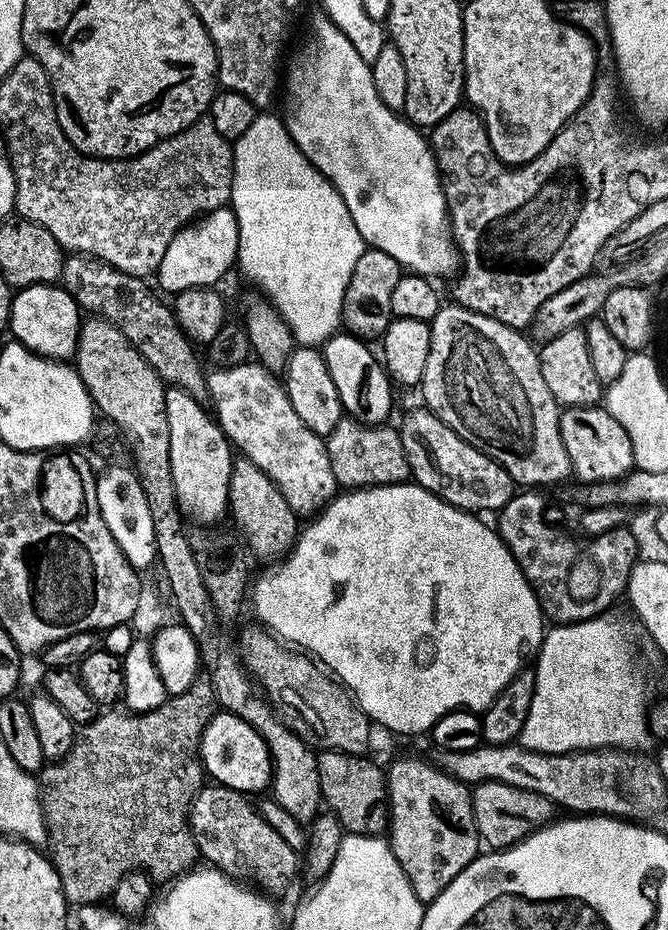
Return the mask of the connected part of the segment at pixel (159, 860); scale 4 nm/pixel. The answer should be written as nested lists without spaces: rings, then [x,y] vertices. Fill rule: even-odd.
[[[202,672],[197,676],[190,689],[183,691],[182,694],[169,696],[168,700],[162,706],[155,708],[154,711],[139,714],[107,714],[101,713],[90,723],[81,725],[77,731],[74,746],[56,761],[47,763],[38,774],[40,782],[40,804],[43,806],[44,820],[47,822],[50,858],[62,879],[63,893],[71,905],[79,906],[81,904],[103,903],[109,899],[118,882],[132,871],[143,871],[153,881],[168,882],[177,879],[180,875],[189,871],[199,859],[197,844],[194,842],[192,831],[188,824],[188,811],[197,794],[204,787],[206,782],[206,773],[203,764],[200,761],[200,742],[201,735],[204,733],[205,726],[209,724],[209,720],[215,715],[218,705],[213,694],[213,686],[211,676]]]

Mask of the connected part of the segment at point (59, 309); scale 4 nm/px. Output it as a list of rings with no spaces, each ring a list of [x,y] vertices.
[[[29,283],[13,295],[8,315],[8,328],[16,335],[13,336],[15,343],[24,345],[36,355],[47,356],[50,360],[68,362],[76,355],[82,309],[77,304],[76,297],[67,292],[64,287],[56,285],[55,288],[48,283]]]

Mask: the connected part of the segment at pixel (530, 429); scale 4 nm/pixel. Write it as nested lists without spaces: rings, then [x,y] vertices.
[[[452,302],[447,306],[441,306],[438,314],[430,321],[430,354],[426,357],[426,370],[422,374],[418,388],[424,391],[423,403],[428,411],[434,413],[439,420],[446,422],[454,434],[458,434],[470,446],[482,450],[494,462],[498,462],[510,474],[513,485],[516,486],[544,486],[540,484],[556,484],[559,480],[564,480],[567,476],[573,475],[572,463],[566,454],[566,446],[562,446],[562,434],[560,433],[560,413],[561,405],[557,404],[554,394],[550,394],[550,386],[546,386],[545,379],[542,378],[542,366],[540,365],[540,352],[535,348],[533,341],[519,328],[511,328],[502,322],[495,320],[493,316],[478,314],[469,308],[462,308],[459,304]]]

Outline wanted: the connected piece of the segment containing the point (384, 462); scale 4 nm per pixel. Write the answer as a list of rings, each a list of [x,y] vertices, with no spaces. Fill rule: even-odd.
[[[345,418],[328,435],[330,470],[334,470],[334,478],[341,489],[377,488],[379,484],[402,484],[409,479],[408,459],[400,433],[395,427],[388,427]]]

